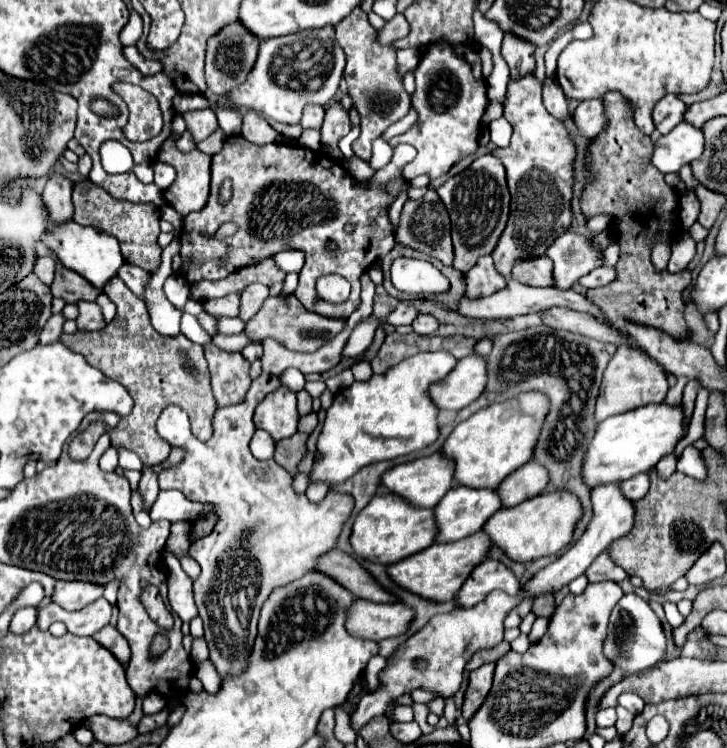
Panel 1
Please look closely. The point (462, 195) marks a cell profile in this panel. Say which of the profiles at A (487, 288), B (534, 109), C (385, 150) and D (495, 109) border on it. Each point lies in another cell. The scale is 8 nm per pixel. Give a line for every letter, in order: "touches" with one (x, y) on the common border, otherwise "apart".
A: touches (475, 263)
B: touches (504, 169)
C: apart
D: apart

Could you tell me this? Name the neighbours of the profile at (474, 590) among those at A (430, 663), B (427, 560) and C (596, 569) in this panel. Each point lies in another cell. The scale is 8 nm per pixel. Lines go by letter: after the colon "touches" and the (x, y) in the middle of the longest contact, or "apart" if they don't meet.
A: touches (487, 595)
B: touches (468, 576)
C: apart

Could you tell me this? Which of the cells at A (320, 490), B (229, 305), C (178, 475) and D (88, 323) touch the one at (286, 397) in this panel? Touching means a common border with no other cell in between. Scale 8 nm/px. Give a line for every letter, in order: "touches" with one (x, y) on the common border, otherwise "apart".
A: apart
B: apart
C: touches (259, 403)
D: apart

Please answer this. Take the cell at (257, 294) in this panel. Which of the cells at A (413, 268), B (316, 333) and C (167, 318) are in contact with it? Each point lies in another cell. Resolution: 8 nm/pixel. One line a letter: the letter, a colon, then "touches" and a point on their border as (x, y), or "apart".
A: apart
B: touches (258, 310)
C: apart

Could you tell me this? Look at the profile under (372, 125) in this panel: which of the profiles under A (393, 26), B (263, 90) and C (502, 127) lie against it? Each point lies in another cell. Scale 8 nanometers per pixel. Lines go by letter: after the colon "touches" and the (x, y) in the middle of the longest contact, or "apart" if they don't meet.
A: touches (378, 40)
B: touches (341, 48)
C: apart

